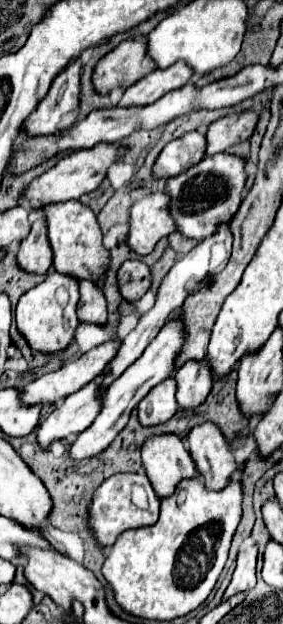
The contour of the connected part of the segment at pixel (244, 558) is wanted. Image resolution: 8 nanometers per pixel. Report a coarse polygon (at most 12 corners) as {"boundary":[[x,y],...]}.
{"boundary":[[257,547],[237,555],[237,567],[223,601],[255,585]]}

